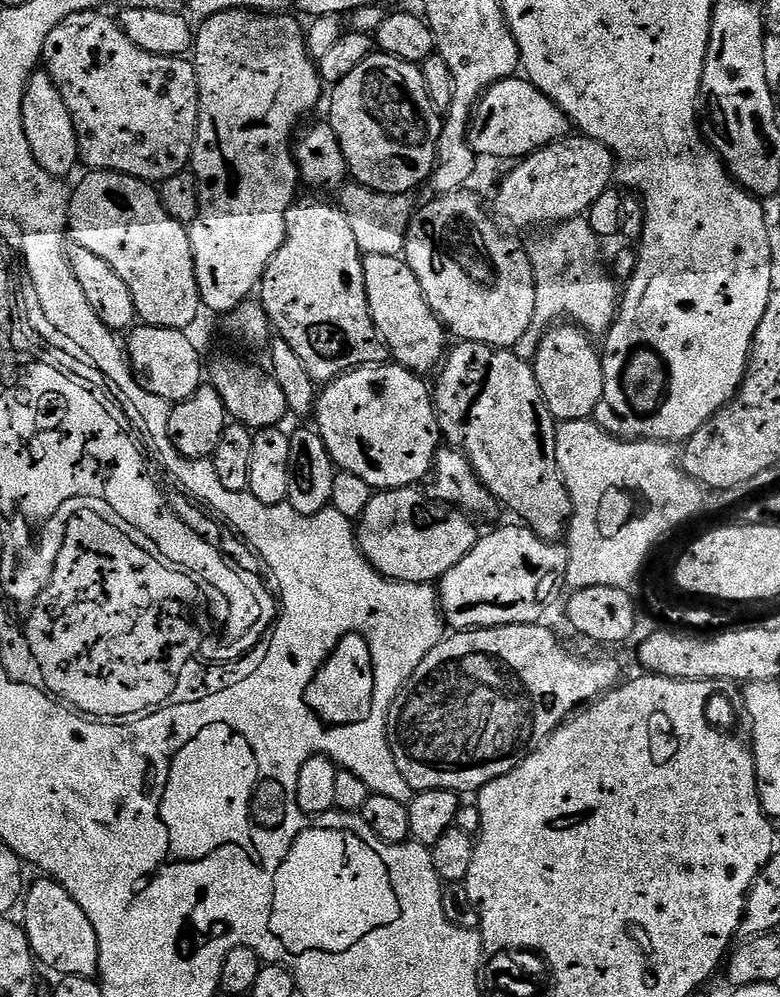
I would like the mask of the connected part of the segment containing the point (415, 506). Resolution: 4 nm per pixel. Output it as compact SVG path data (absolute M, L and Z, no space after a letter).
M416 486L380 490L373 495L370 506L366 506L358 521L360 553L387 580L403 584L439 582L474 550L478 531L472 520L469 513L429 498Z

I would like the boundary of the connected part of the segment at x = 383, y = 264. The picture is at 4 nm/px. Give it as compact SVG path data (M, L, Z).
M390 254L364 256L363 261L370 314L376 333L391 359L417 374L425 374L431 368L439 369L445 359L450 336L434 310L430 310L426 294L422 294L422 286L418 278L414 278L414 270L410 270L408 261Z

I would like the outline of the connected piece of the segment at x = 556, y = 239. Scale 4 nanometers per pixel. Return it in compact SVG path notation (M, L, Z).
M584 218L561 224L553 232L556 233L546 237L536 252L531 253L532 273L536 279L533 329L547 329L555 316L564 316L560 318L567 318L589 334L607 333L618 315L618 284L606 264L600 261L601 241Z

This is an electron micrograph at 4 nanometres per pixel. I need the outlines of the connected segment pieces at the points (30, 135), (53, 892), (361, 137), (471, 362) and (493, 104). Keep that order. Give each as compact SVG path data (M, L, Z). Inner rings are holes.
M43 70L33 72L28 79L22 102L22 126L26 134L26 142L30 142L30 150L38 162L38 166L42 166L42 170L46 170L52 176L64 178L67 177L67 172L75 170L76 164L81 163L80 147L74 130L74 122L70 118L70 110L66 110L66 102L62 102L62 94L58 94L58 86L54 86L48 73Z
M40 878L27 885L22 897L24 920L22 927L28 936L32 952L41 965L56 971L57 977L81 976L93 978L99 973L98 934L94 934L94 926L90 926L90 918L86 918L82 906L70 898L70 894L57 880Z
M373 54L364 59L362 66L346 74L346 78L342 78L342 82L338 82L331 92L330 123L338 134L338 142L342 142L342 154L346 154L348 171L355 183L391 196L403 192L415 193L419 184L429 183L436 167L442 116L430 102L423 71L417 65L396 60L393 56Z
M460 342L455 346L456 349L453 347L447 353L446 359L438 372L440 377L437 378L436 384L434 383L434 403L441 437L451 447L459 448L464 457L472 463L472 471L486 486L486 490L492 496L493 501L500 503L501 500L517 516L513 516L517 521L523 522L532 531L537 532L543 540L559 541L567 533L568 525L572 522L572 499L566 490L560 467L556 461L556 426L558 421L550 414L550 410L542 398L542 390L538 386L535 367L529 361L527 364L522 357L515 356L517 354L515 351L506 348L491 348L485 344L469 344L467 342Z
M513 78L503 80L489 88L477 102L472 114L472 124L468 127L468 141L475 150L477 157L489 156L492 160L512 160L519 162L525 156L537 152L539 148L545 148L558 140L563 140L569 135L570 121L565 112L554 103L542 90L538 90L526 78Z

